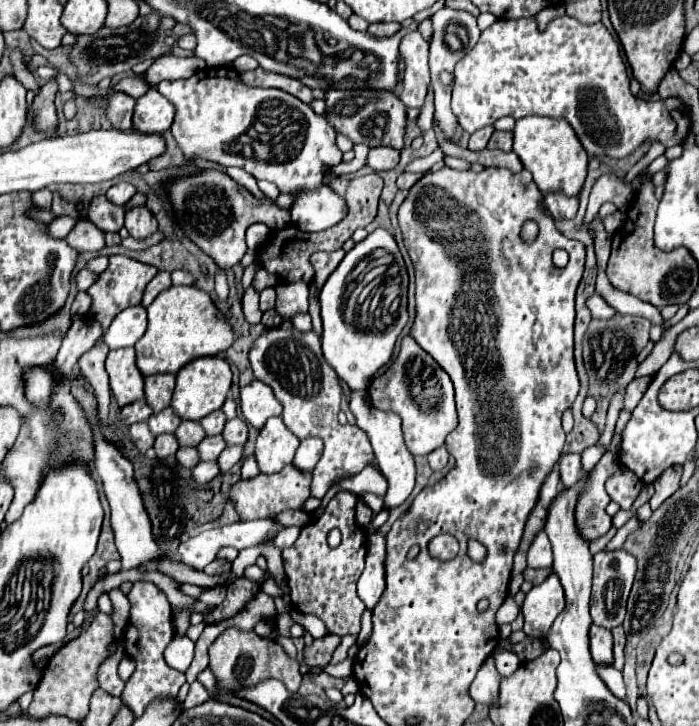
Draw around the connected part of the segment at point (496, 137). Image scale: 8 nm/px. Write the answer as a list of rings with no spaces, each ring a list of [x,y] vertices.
[[[493,132],[487,148],[499,148],[503,152],[511,152],[511,146],[513,146],[513,132]]]

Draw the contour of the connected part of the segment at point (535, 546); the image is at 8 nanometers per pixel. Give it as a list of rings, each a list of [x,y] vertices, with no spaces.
[[[539,530],[527,552],[527,566],[529,568],[551,568],[551,560],[553,560],[551,544],[547,540],[547,534]]]

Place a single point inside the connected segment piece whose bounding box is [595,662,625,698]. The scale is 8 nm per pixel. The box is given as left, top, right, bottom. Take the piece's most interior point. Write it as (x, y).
(609, 674)

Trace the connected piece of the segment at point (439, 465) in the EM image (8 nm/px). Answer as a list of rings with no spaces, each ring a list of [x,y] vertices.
[[[445,446],[443,448],[437,448],[435,452],[429,454],[429,466],[433,470],[443,470],[447,466],[447,460],[449,460],[449,452],[447,452]]]

